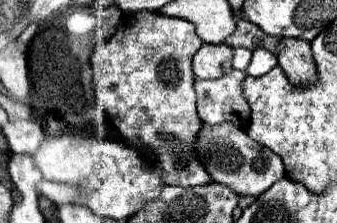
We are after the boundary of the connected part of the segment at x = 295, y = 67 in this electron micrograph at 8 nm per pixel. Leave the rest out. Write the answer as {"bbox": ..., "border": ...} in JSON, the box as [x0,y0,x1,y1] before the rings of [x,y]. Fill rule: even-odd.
{"bbox":[279,37,317,89],"border":[[[283,37],[279,39],[279,67],[287,75],[289,83],[297,89],[305,89],[317,83],[317,67],[311,45],[303,39]]]}

